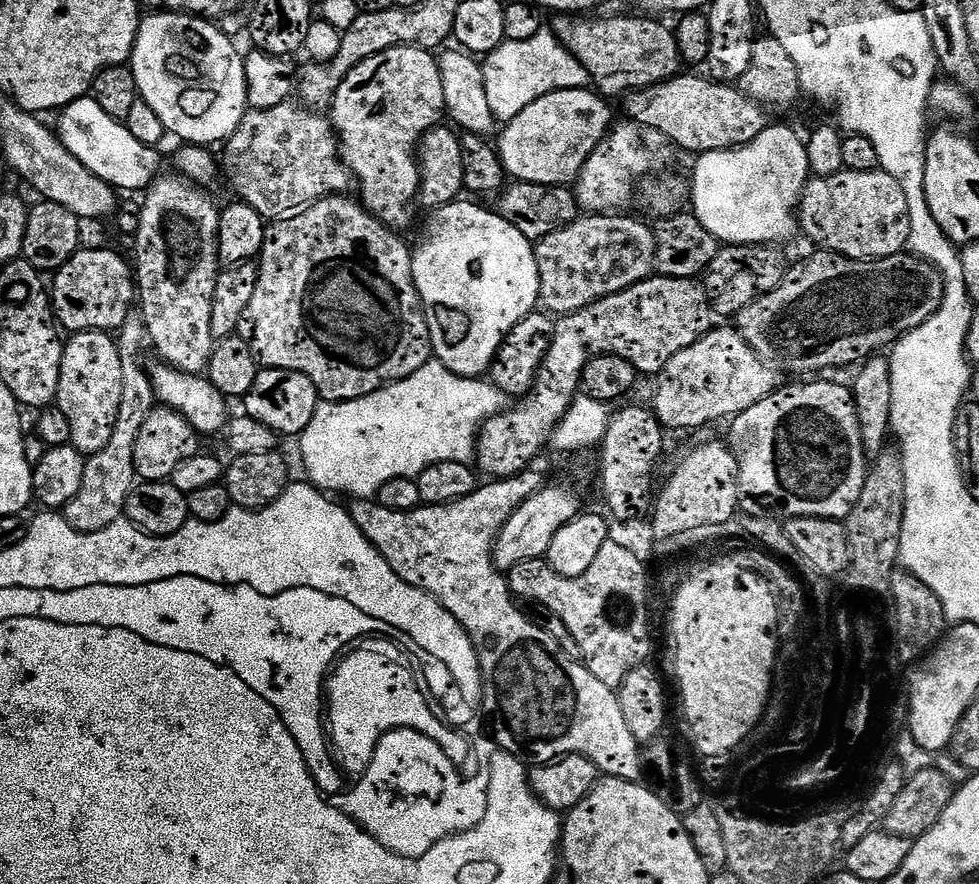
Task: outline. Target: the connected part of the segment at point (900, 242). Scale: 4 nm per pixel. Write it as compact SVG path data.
M843 170L836 175L813 177L807 183L801 196L799 220L804 236L808 236L817 247L834 251L857 264L868 260L884 260L907 249L910 222L909 210L904 192L892 176L883 173L874 178L870 172L849 172Z

